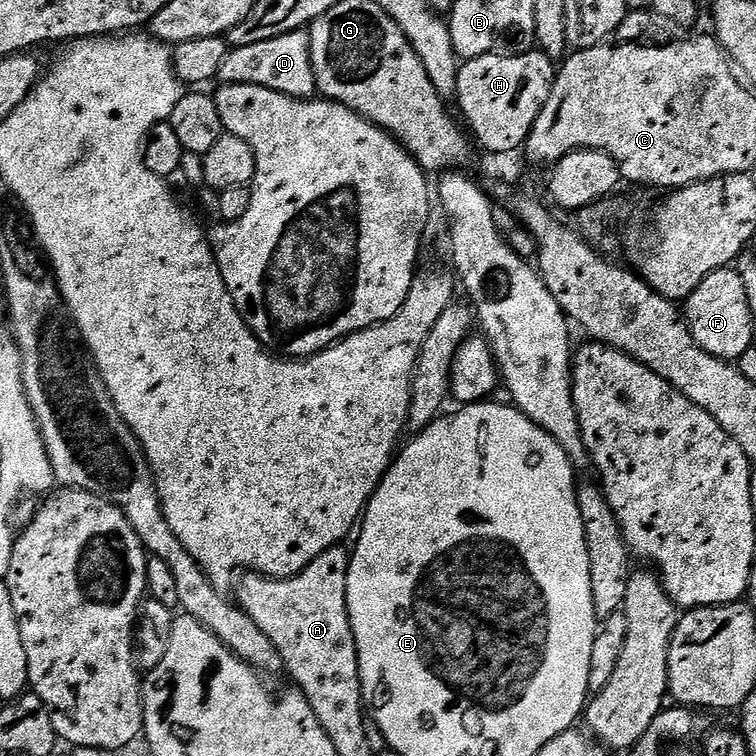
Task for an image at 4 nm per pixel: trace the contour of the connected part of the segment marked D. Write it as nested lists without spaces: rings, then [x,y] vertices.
[[[301,30],[258,42],[254,46],[232,48],[220,67],[219,79],[224,82],[257,84],[270,90],[278,90],[295,100],[310,100],[317,95],[316,79],[312,69],[310,38],[308,32]]]

